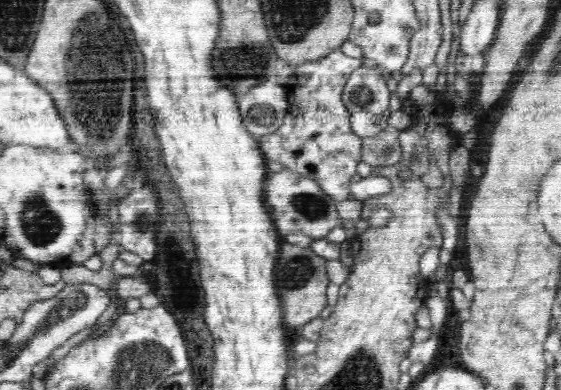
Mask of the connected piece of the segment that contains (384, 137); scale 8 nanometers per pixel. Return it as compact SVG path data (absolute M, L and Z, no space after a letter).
M387 126L385 130L362 140L362 161L374 166L391 167L401 160L399 136L402 131Z

